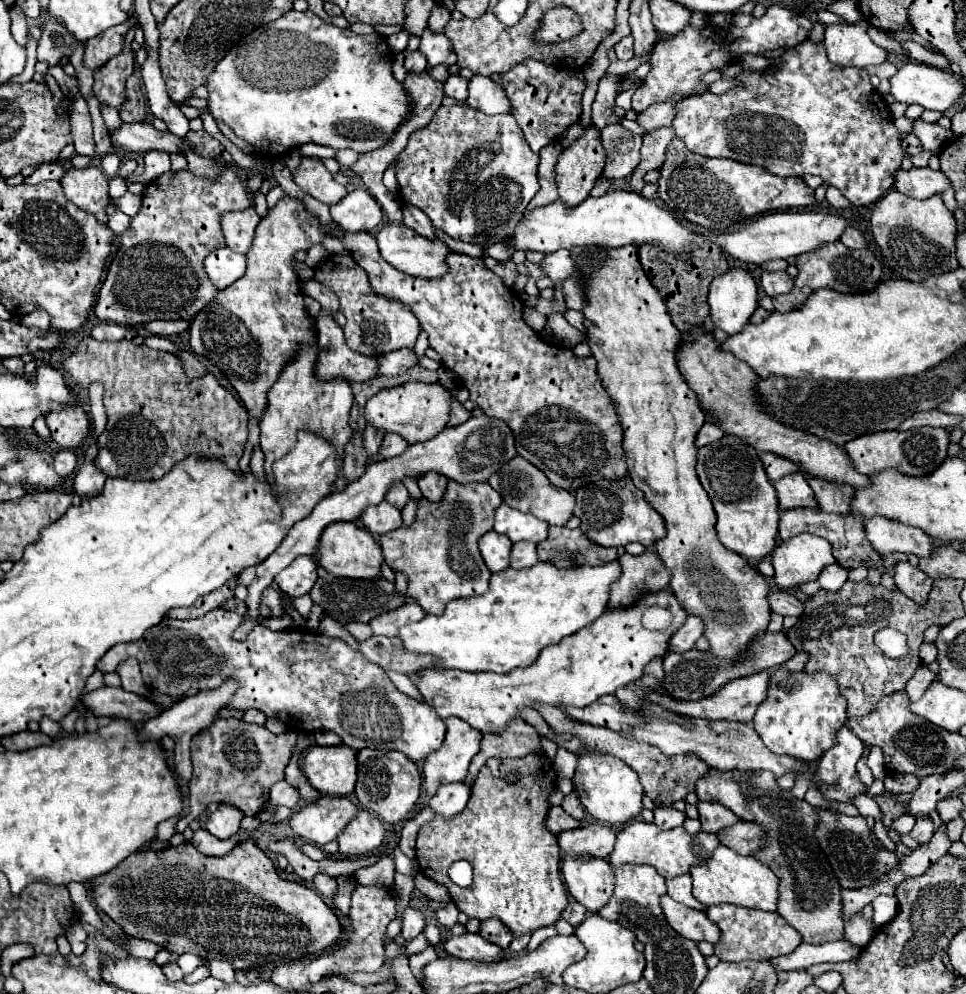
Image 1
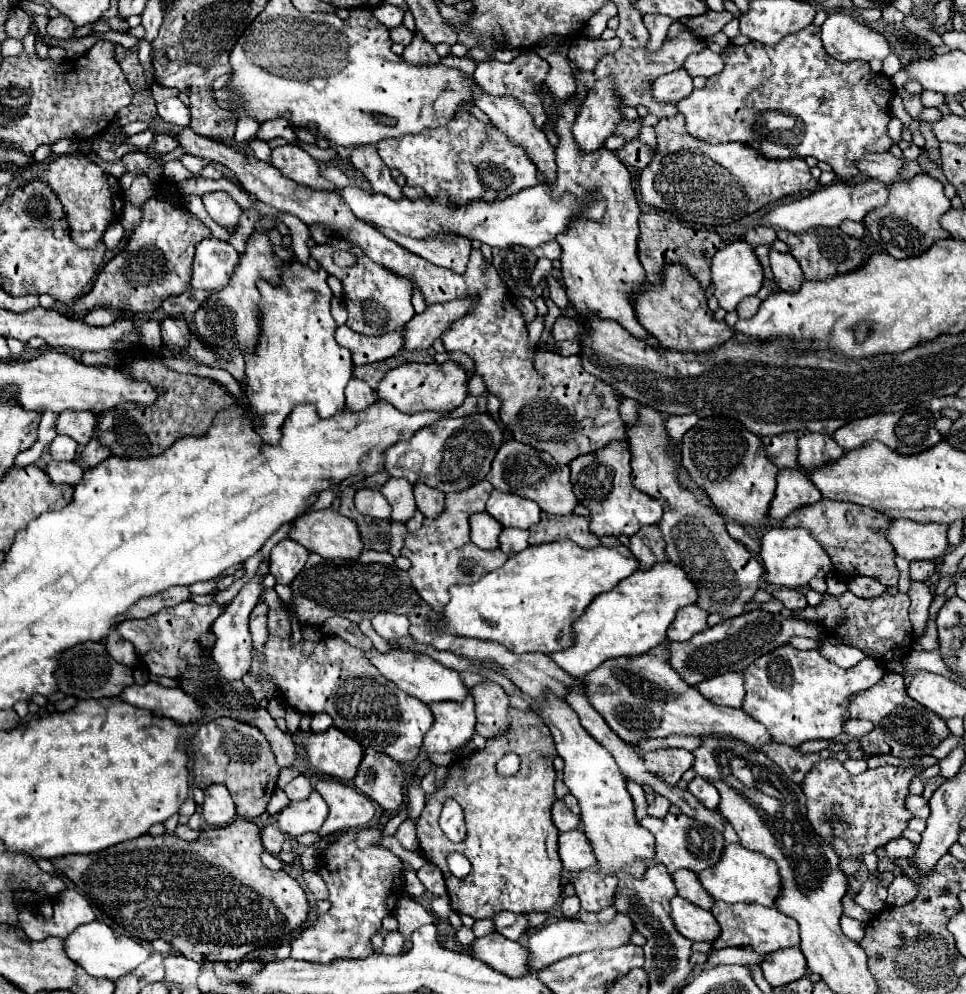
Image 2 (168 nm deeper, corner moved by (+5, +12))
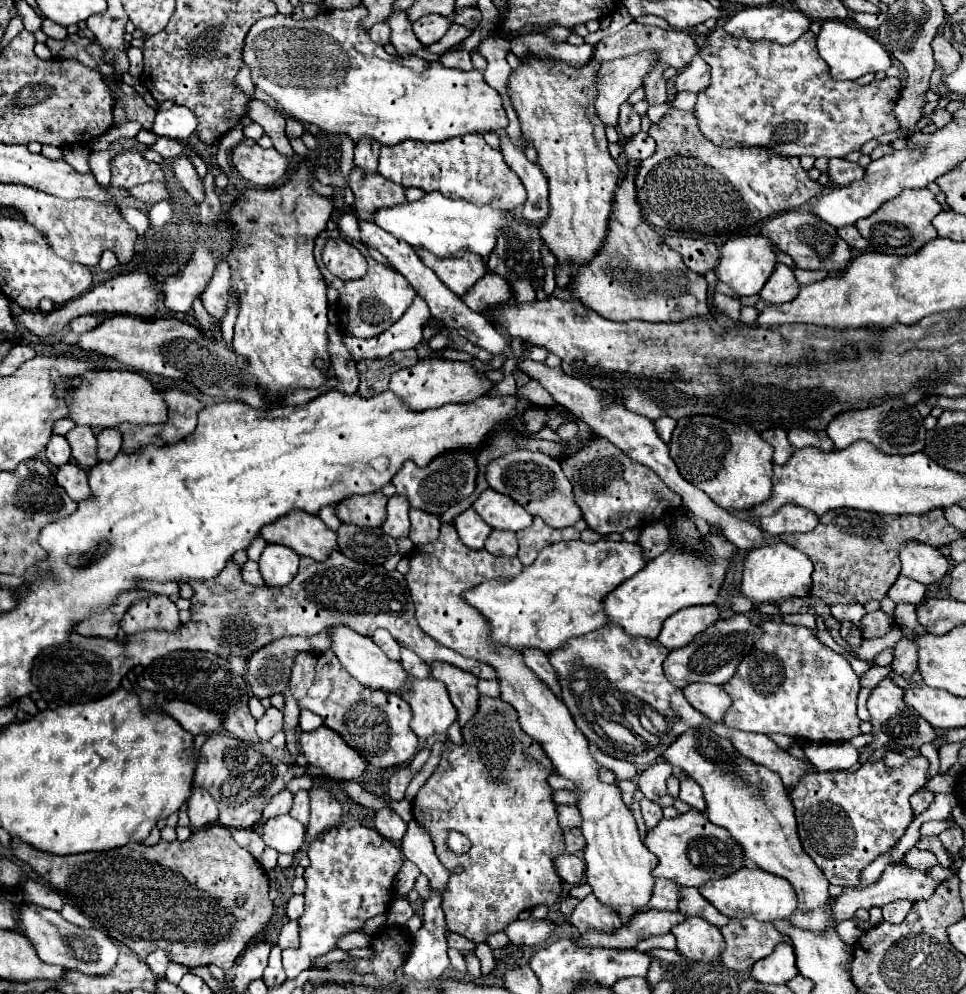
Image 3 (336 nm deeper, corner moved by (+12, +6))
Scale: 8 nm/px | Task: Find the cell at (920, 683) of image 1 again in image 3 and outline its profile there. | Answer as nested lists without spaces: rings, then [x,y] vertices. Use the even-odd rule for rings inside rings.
[[[908,604],[896,606],[894,620],[896,620],[896,624],[904,624],[904,626],[916,628],[916,634],[924,634],[926,632],[926,628],[920,626],[918,620],[916,620],[916,606],[908,606]]]

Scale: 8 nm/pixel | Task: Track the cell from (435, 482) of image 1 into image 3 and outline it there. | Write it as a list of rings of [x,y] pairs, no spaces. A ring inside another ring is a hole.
[[[410,510],[410,540],[416,546],[424,546],[430,544],[438,538],[440,532],[440,518],[434,514],[424,514],[420,510]]]

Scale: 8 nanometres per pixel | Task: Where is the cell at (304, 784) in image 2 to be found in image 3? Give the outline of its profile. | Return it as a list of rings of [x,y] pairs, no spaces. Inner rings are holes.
[[[298,792],[294,794],[294,804],[290,810],[290,816],[296,818],[298,822],[308,826],[308,816],[310,816],[310,804],[308,804],[308,792]]]

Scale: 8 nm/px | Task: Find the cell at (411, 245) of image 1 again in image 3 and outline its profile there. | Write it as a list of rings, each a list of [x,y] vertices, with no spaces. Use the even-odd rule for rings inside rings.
[[[428,250],[416,252],[422,262],[432,268],[456,296],[464,296],[468,288],[474,286],[488,272],[484,258],[476,254],[462,254],[462,258],[438,258]]]

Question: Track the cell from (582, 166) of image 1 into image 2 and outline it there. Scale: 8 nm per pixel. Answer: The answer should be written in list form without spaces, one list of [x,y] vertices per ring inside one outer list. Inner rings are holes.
[[[597,80],[581,104],[581,110],[573,124],[573,138],[581,154],[595,152],[613,134],[615,124],[623,118],[615,108],[617,104],[619,100],[611,96],[611,84]]]

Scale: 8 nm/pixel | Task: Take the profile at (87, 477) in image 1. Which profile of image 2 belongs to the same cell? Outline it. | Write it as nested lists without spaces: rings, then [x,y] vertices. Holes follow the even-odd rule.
[[[95,438],[83,448],[83,452],[81,452],[81,462],[83,462],[83,466],[85,468],[93,468],[93,466],[97,466],[99,462],[103,462],[105,458],[109,458],[111,456],[111,452],[107,452],[107,448],[103,448]]]

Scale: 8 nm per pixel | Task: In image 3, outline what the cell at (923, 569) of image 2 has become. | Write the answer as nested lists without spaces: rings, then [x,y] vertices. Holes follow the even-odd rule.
[[[898,576],[898,580],[894,582],[894,586],[888,590],[888,598],[894,602],[894,604],[902,604],[902,602],[908,602],[908,604],[920,604],[924,600],[924,594],[926,594],[926,586],[922,586],[920,582],[916,580],[910,580],[906,576]]]

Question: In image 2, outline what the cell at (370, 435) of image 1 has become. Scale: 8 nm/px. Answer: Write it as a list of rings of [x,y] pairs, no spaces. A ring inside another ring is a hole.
[[[351,378],[351,384],[347,384],[345,388],[345,396],[347,396],[345,408],[349,412],[363,412],[375,404],[375,392],[357,378]]]

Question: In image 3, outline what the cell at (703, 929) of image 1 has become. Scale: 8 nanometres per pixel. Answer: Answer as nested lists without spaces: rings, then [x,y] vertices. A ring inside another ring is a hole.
[[[688,916],[680,926],[672,928],[672,934],[678,940],[678,952],[692,962],[718,962],[724,952],[724,938],[720,930],[702,918]]]

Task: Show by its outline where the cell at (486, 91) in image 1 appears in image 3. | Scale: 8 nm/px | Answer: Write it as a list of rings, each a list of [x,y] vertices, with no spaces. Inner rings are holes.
[[[498,130],[502,138],[502,154],[506,164],[516,172],[516,176],[522,180],[526,188],[526,204],[522,208],[522,216],[530,222],[542,224],[548,218],[550,206],[548,206],[548,180],[544,178],[542,170],[534,164],[528,162],[524,156],[524,148],[516,148],[508,136],[506,130]]]

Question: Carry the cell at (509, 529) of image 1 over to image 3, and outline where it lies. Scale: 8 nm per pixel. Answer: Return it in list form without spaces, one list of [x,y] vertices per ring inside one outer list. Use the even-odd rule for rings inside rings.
[[[492,488],[484,490],[480,498],[472,504],[472,508],[482,516],[488,526],[496,530],[518,532],[532,524],[532,516],[520,504]]]

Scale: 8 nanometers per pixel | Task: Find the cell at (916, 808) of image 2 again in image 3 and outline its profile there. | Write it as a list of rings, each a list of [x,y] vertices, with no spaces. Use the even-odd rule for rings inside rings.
[[[922,788],[922,790],[914,792],[914,794],[912,794],[912,798],[910,798],[910,804],[912,804],[914,814],[924,812],[924,810],[930,806],[930,802],[932,802],[932,800],[934,800],[934,794],[932,794],[930,790],[926,790],[926,788]]]

